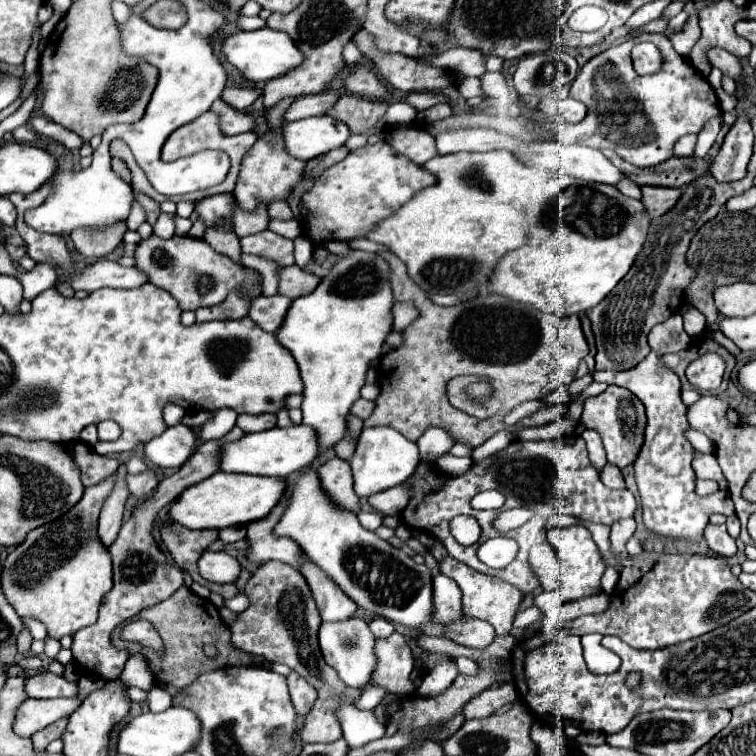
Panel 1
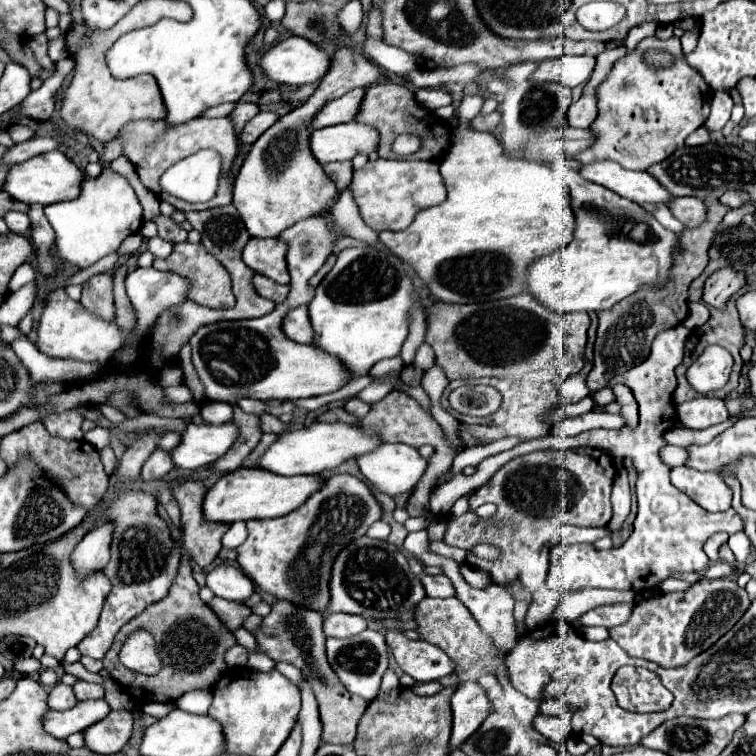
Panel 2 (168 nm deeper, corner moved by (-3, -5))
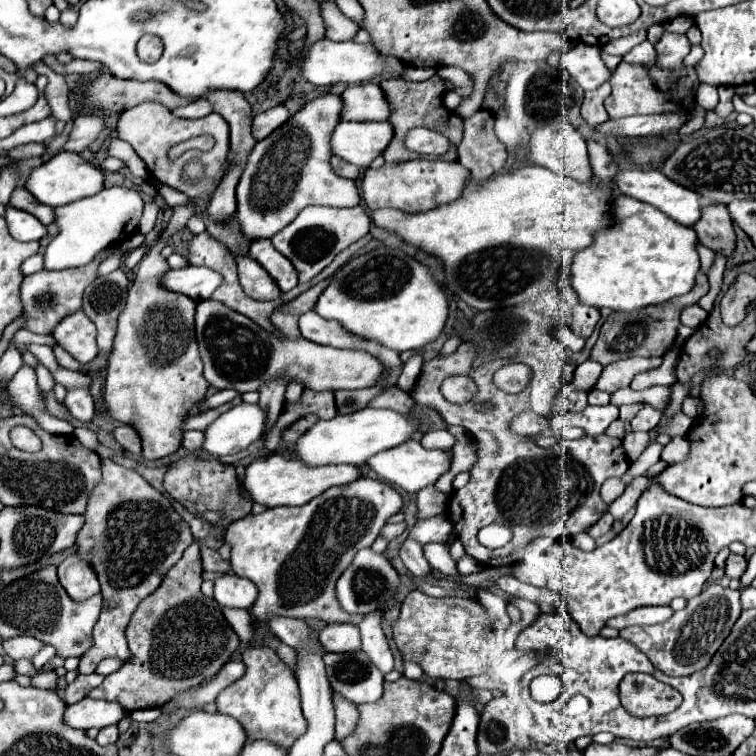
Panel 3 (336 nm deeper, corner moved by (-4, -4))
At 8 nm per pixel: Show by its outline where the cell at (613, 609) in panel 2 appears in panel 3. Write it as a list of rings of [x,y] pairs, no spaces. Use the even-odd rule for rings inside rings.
[[[641,607],[641,609],[631,609],[629,613],[625,613],[621,617],[609,619],[607,627],[621,631],[631,625],[653,625],[653,623],[667,621],[671,615],[673,615],[671,607]]]

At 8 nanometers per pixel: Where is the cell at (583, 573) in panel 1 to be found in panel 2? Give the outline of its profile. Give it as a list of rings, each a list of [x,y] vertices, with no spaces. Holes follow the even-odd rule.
[[[678,324],[674,328],[668,328],[664,332],[660,332],[654,338],[652,344],[652,352],[650,356],[630,368],[624,374],[618,374],[616,378],[612,378],[608,384],[626,384],[634,390],[634,398],[638,400],[640,406],[640,418],[638,418],[638,426],[632,430],[632,434],[616,434],[616,430],[604,430],[604,428],[596,428],[596,430],[588,430],[582,432],[580,436],[574,436],[570,440],[564,440],[564,448],[574,448],[574,446],[592,446],[592,448],[600,448],[604,450],[608,456],[630,456],[634,460],[634,466],[638,470],[638,482],[636,482],[636,496],[638,496],[638,516],[634,520],[634,530],[630,534],[630,538],[618,546],[618,548],[610,548],[610,550],[594,550],[592,544],[558,544],[550,550],[550,570],[548,570],[548,582],[540,588],[540,592],[534,594],[534,602],[530,604],[528,612],[526,612],[526,626],[534,628],[536,622],[542,622],[540,616],[550,614],[550,608],[554,608],[552,604],[552,596],[556,600],[556,596],[562,596],[562,592],[566,590],[582,590],[582,588],[606,588],[606,590],[648,590],[648,588],[658,588],[660,582],[664,582],[666,578],[670,578],[676,572],[700,572],[708,566],[708,556],[704,554],[704,544],[706,540],[716,534],[716,532],[740,532],[744,530],[744,520],[738,512],[730,508],[724,512],[706,512],[702,506],[698,506],[694,500],[690,500],[684,492],[680,492],[676,486],[672,486],[670,482],[670,466],[666,466],[660,458],[658,452],[660,448],[666,444],[662,440],[662,432],[668,430],[674,422],[676,422],[676,414],[672,410],[672,394],[676,390],[676,376],[674,376],[674,368],[682,362],[684,356],[684,344],[688,338],[690,330],[684,324]]]

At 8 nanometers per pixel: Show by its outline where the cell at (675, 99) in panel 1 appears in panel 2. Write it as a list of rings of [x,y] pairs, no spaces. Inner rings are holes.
[[[672,36],[668,40],[646,38],[636,48],[636,54],[626,54],[624,58],[620,58],[614,64],[612,74],[606,78],[606,82],[600,84],[600,88],[598,88],[598,118],[592,124],[596,142],[588,150],[580,152],[576,156],[576,160],[584,162],[584,164],[598,162],[598,160],[614,160],[622,168],[628,168],[628,170],[648,170],[652,164],[662,162],[674,150],[678,150],[682,146],[682,142],[686,140],[686,136],[690,136],[698,126],[704,124],[704,120],[710,114],[710,98],[712,98],[710,92],[712,90],[710,90],[710,86],[704,84],[704,78],[700,78],[700,74],[696,70],[692,70],[692,66],[688,66],[684,52],[680,48],[680,40],[676,36]],[[652,48],[670,52],[674,56],[674,62],[666,68],[648,66],[644,60],[644,52],[652,50]]]

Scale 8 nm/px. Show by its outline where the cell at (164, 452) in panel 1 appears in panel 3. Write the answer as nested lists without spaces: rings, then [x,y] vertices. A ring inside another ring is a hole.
[[[241,403],[217,417],[205,429],[203,451],[211,457],[231,455],[247,449],[265,431],[265,411],[259,405]]]

